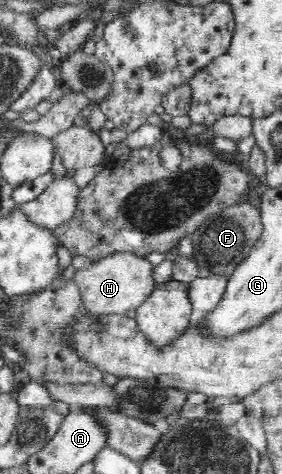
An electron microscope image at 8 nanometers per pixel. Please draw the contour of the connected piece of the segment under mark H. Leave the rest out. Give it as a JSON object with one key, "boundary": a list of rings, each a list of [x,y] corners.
{"boundary":[[[118,251],[96,262],[86,263],[75,272],[73,281],[80,289],[82,303],[90,314],[124,315],[128,310],[136,310],[154,292],[154,285],[158,282],[154,280],[153,274],[154,266],[145,257],[136,256],[131,252]]]}

